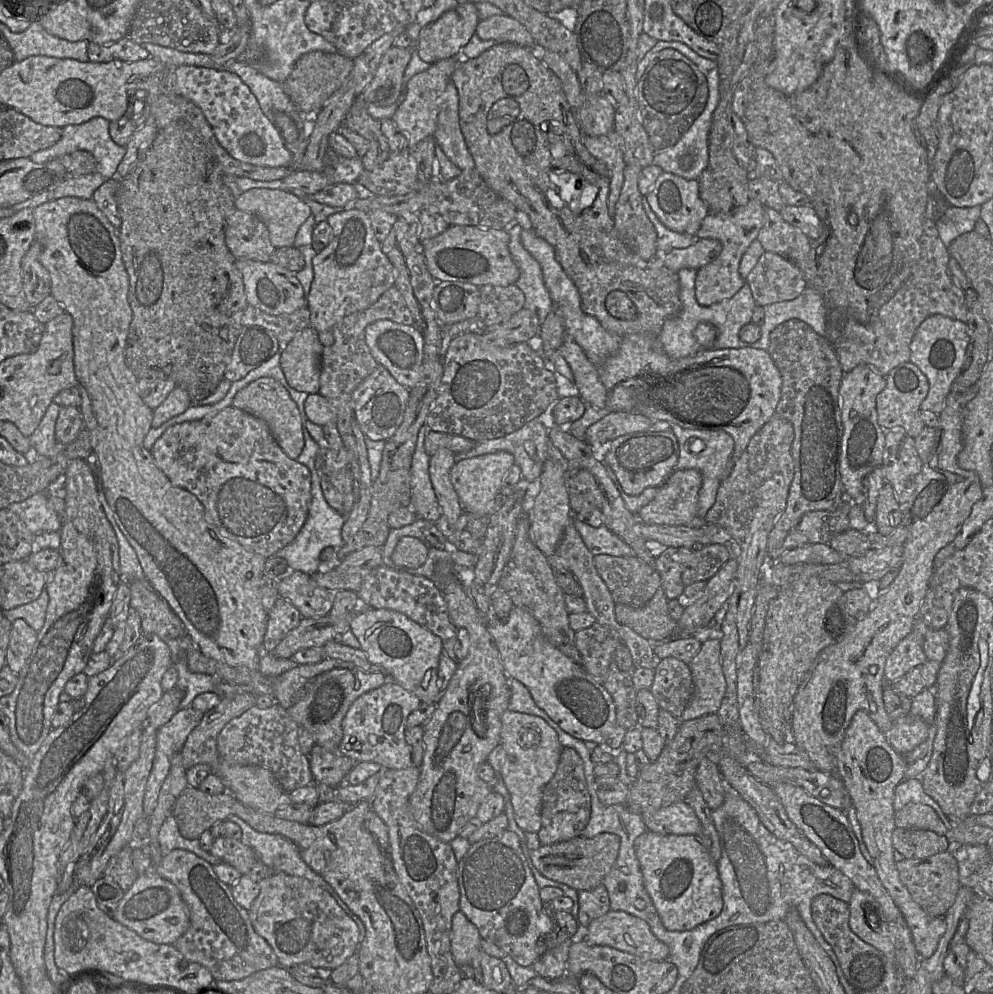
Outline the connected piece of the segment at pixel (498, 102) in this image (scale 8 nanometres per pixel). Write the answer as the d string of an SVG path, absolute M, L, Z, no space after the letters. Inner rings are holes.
M497 42L476 58L461 58L459 55L459 62L452 74L451 80L455 84L459 95L460 129L467 148L473 157L475 169L498 196L511 203L517 211L525 212L531 219L532 228L535 233L554 248L557 260L579 291L582 311L585 314L595 317L605 330L620 338L636 333L658 336L665 321L676 316L681 311L678 273L664 266L663 262L659 260L659 255L654 260L640 262L617 237L614 221L608 210L608 197L604 197L602 190L598 190L596 186L598 180L601 180L602 177L606 177L609 180L608 174L605 173L602 175L599 169L587 161L587 159L593 159L595 157L591 155L583 144L583 132L567 102L559 78L541 59L534 56L529 48L510 42ZM585 172L593 172L598 179L585 176Z

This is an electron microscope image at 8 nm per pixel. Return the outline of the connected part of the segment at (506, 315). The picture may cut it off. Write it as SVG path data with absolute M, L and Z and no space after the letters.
M484 285L479 289L480 303L477 318L482 326L505 322L524 308L524 293L516 285Z

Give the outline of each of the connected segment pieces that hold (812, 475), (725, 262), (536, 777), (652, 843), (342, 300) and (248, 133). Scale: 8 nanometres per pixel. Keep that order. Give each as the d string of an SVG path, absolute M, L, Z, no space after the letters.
M790 319L772 330L768 353L782 379L781 396L775 414L788 420L794 430L791 446L794 476L786 508L768 536L767 552L770 558L771 552L783 545L787 535L806 513L835 510L846 496L839 471L843 434L839 388L844 372L834 347L807 323Z
M754 199L730 213L710 212L703 219L696 234L698 239L711 238L722 244L720 254L710 263L697 270L695 293L697 301L703 306L710 306L734 296L746 283L739 273L741 258L749 245L757 238L764 223L765 207Z
M506 710L501 722L500 745L505 750L501 776L511 797L514 818L524 832L538 833L542 794L557 770L563 746L557 732L538 716Z
M646 830L635 839L634 849L645 889L666 929L691 930L720 914L723 897L718 866L695 835L663 835Z
M341 209L326 222L332 229L332 238L313 258L314 277L307 296L310 326L317 332L331 331L344 317L367 309L395 282L394 267L382 251L367 213Z
M183 65L173 69L176 91L200 107L219 144L235 159L257 166L293 167L293 156L279 129L263 113L249 87L232 72Z

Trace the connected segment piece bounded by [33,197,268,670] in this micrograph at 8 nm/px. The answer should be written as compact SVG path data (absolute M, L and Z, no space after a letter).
M64 197L48 201L35 208L33 210L33 216L36 226L35 241L38 241L42 248L39 260L49 273L51 295L63 307L64 311L73 318L74 370L82 398L79 409L83 417L84 427L91 434L93 457L95 457L94 463L98 471L99 489L103 489L120 531L135 550L147 582L180 618L187 635L198 649L205 656L229 666L243 666L251 670L258 670L268 621L268 613L263 607L260 593L260 581L264 575L266 559L223 536L219 529L207 520L205 508L199 499L187 490L174 486L156 465L151 453L144 447L144 438L152 428L153 410L149 408L139 396L138 379L130 371L125 362L125 349L133 314L128 302L129 276L122 260L118 231L110 224L105 215L90 199Z

